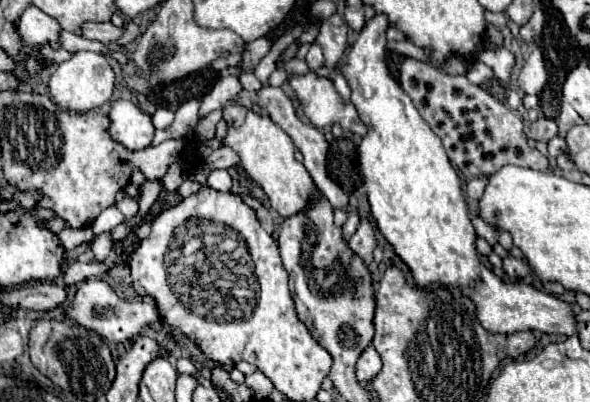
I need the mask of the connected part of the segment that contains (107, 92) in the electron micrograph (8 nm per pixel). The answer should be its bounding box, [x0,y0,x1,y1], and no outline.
[50,52,114,112]

